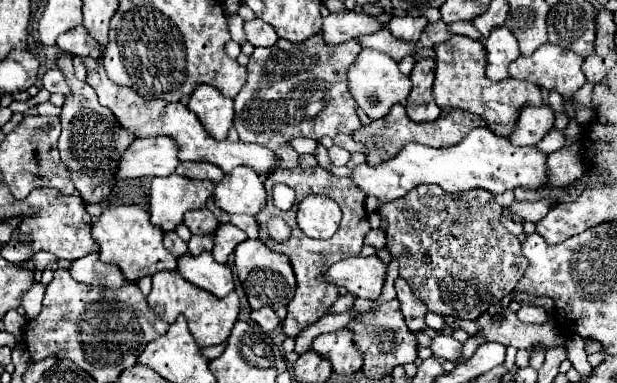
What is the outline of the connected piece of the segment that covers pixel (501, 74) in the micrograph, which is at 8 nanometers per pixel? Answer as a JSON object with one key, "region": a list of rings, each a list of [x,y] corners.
{"region":[[[495,28],[491,36],[485,40],[487,50],[487,78],[493,82],[509,78],[507,66],[521,56],[517,38],[505,28]]]}

